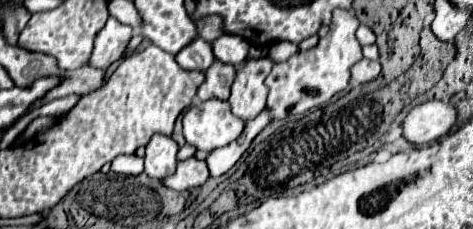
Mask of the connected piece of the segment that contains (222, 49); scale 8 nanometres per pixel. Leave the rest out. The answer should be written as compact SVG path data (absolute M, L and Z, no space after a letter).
M224 34L212 42L215 58L227 64L241 64L247 58L249 48L251 44L245 38L239 38L237 34Z

